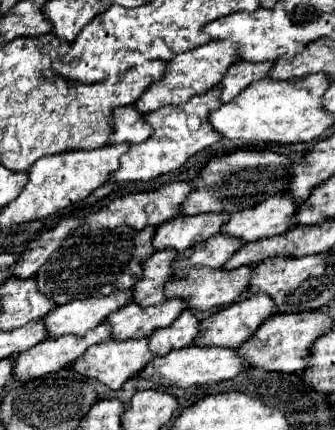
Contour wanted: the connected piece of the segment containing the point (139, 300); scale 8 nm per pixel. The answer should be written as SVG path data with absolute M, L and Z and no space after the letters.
M174 250L154 252L148 260L144 260L142 278L132 288L132 302L138 306L156 306L162 304L164 284L172 276L172 260L176 258Z

